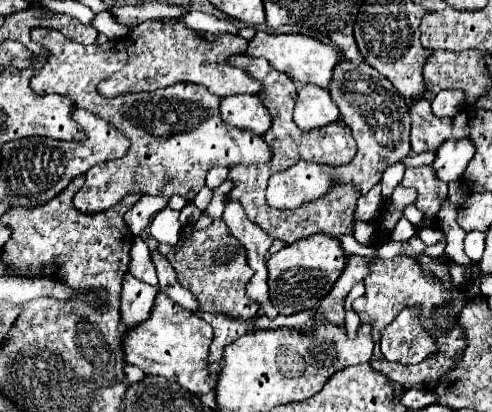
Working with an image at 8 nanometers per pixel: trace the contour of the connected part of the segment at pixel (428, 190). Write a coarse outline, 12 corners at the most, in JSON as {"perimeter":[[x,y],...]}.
{"perimeter":[[405,169],[399,185],[417,191],[415,207],[423,227],[439,227],[437,213],[447,199],[447,183],[433,169]]}

